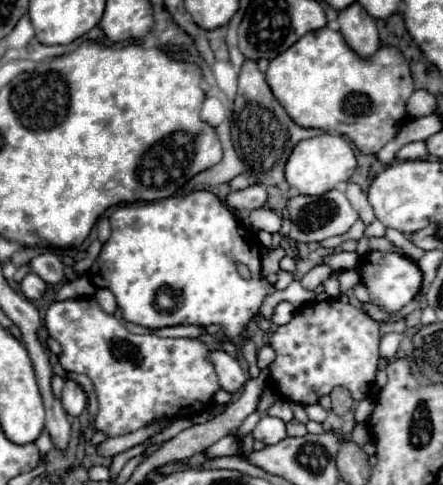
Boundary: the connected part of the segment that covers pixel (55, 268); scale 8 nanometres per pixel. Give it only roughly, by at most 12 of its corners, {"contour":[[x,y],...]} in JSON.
{"contour":[[38,254],[30,270],[48,284],[64,282],[56,254]]}

